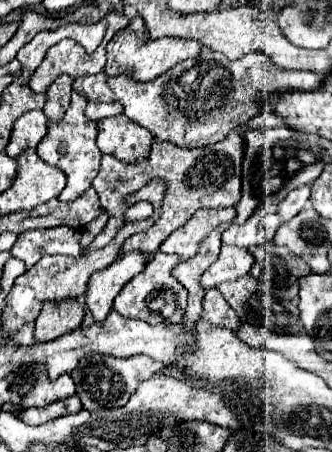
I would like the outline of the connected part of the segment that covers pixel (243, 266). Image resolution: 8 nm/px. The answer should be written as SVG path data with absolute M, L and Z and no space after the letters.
M222 244L218 260L208 268L206 274L202 274L200 284L206 290L208 288L216 288L222 282L246 276L250 272L252 264L254 264L254 256L246 248Z

